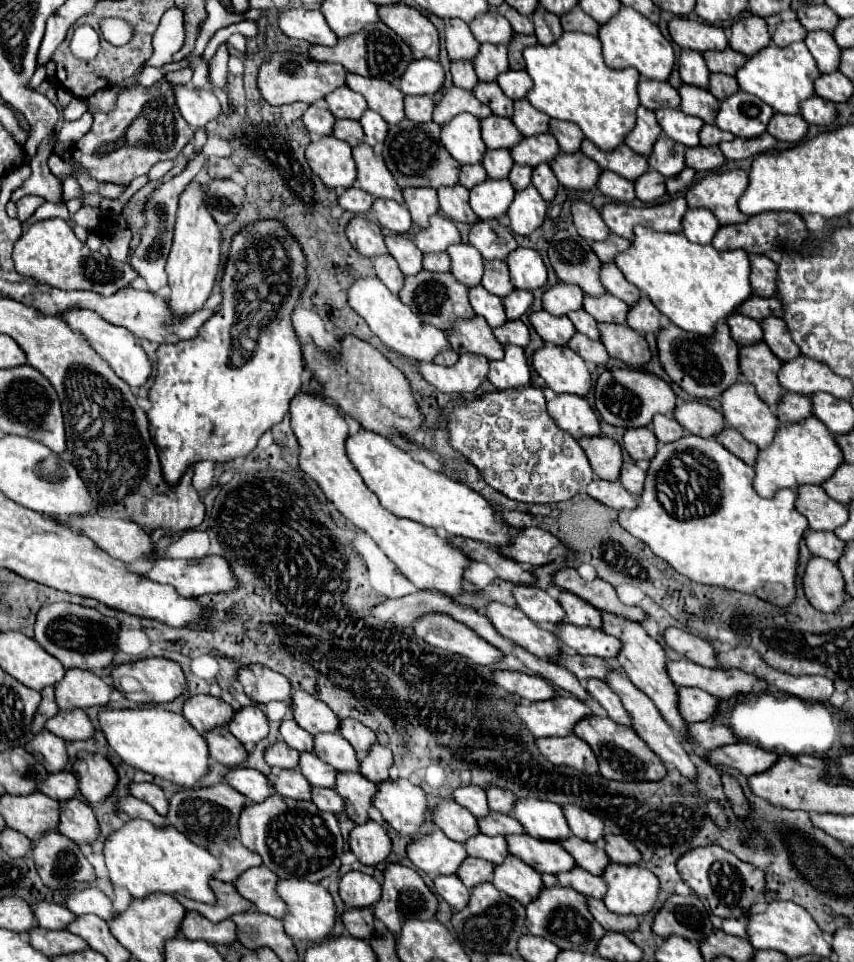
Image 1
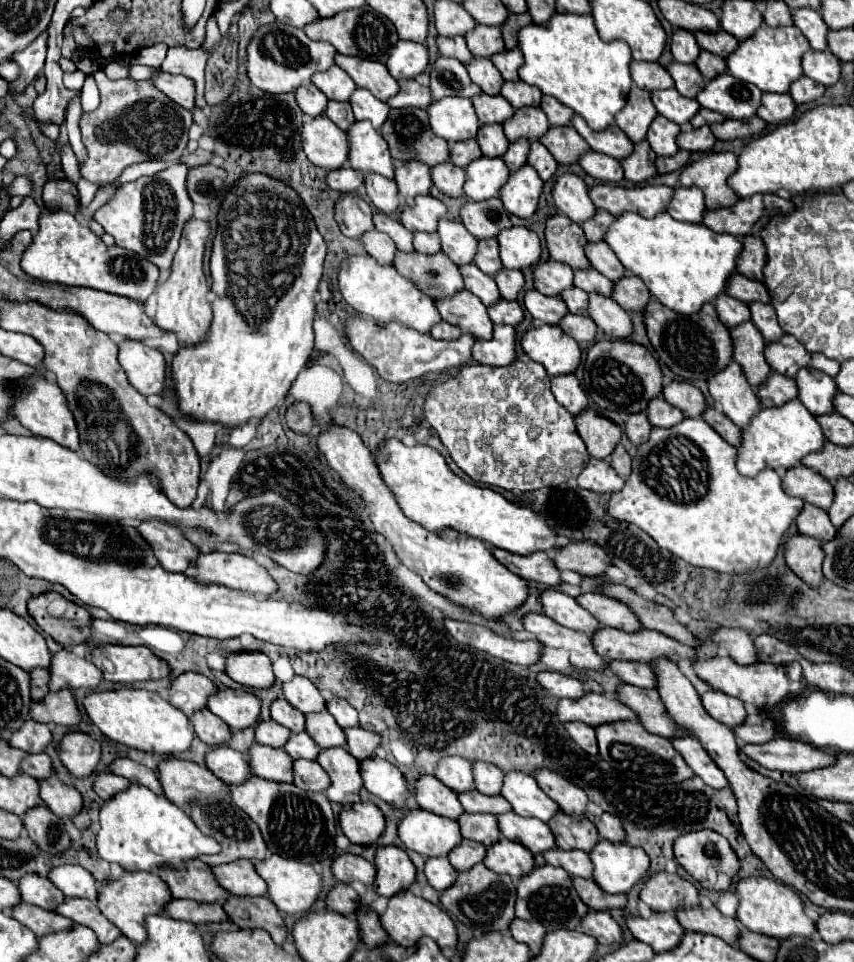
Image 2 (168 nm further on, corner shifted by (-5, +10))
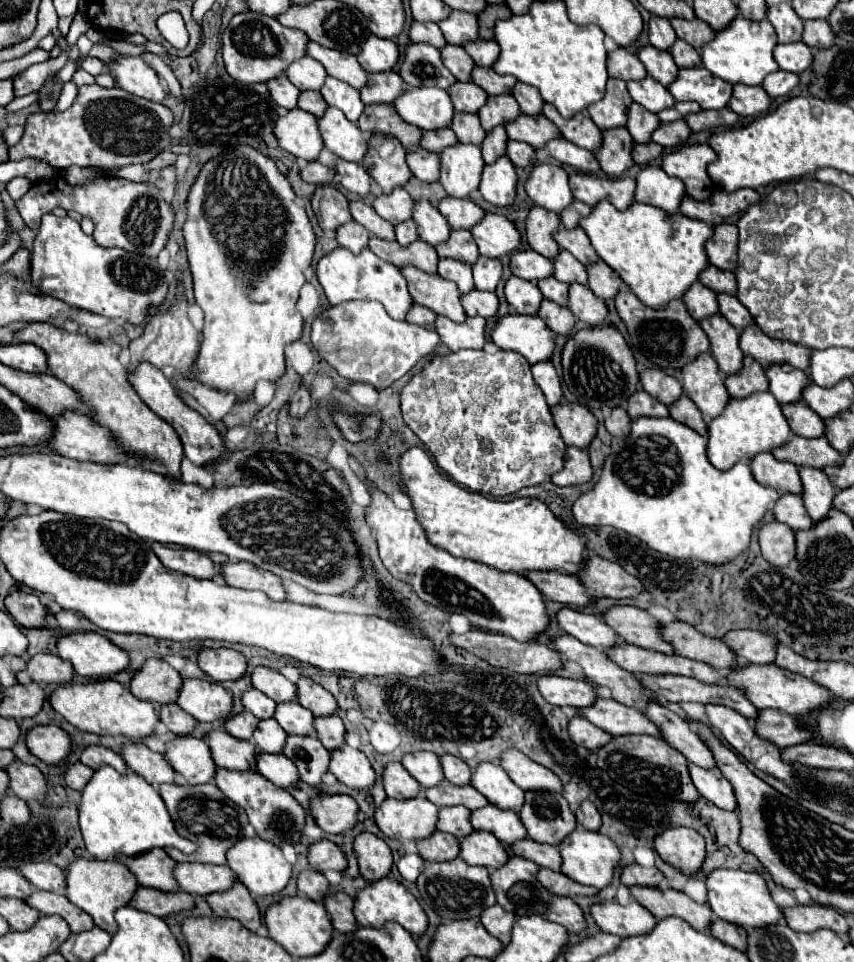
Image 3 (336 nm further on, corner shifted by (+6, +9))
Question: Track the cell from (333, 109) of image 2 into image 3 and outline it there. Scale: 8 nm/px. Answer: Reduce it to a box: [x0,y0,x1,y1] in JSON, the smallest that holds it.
[299,91,327,119]

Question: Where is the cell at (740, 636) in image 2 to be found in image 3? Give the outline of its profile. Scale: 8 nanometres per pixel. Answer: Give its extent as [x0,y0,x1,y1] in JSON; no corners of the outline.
[723,631,775,665]

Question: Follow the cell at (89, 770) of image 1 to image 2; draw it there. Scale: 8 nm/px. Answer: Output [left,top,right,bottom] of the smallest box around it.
[58,730,100,778]

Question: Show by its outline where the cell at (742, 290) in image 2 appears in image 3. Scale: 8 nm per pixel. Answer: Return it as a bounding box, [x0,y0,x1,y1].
[699,265,737,295]

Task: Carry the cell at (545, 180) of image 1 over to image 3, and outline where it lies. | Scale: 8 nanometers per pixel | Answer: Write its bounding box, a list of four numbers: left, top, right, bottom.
[507,141,537,169]

